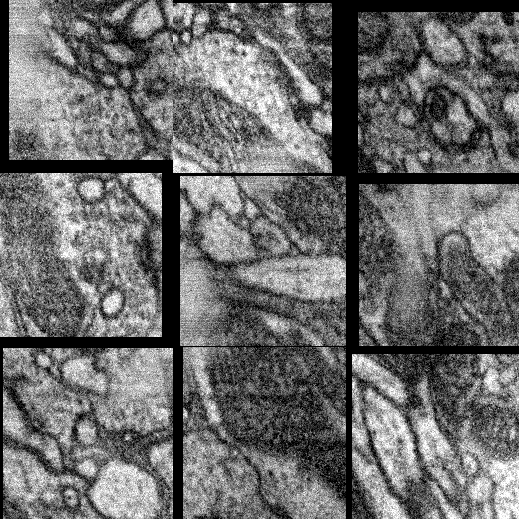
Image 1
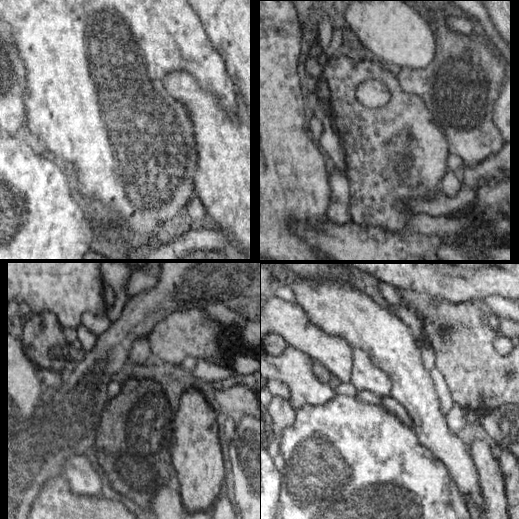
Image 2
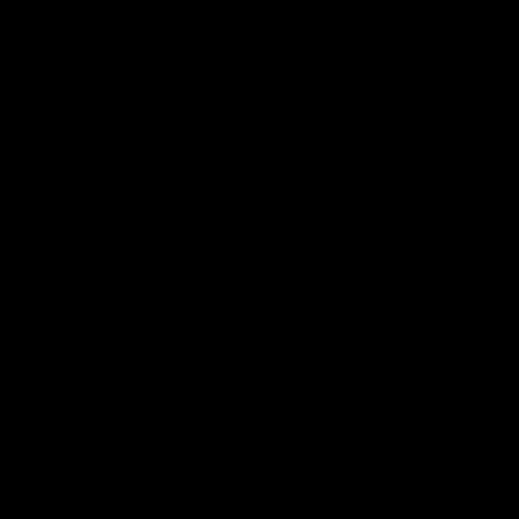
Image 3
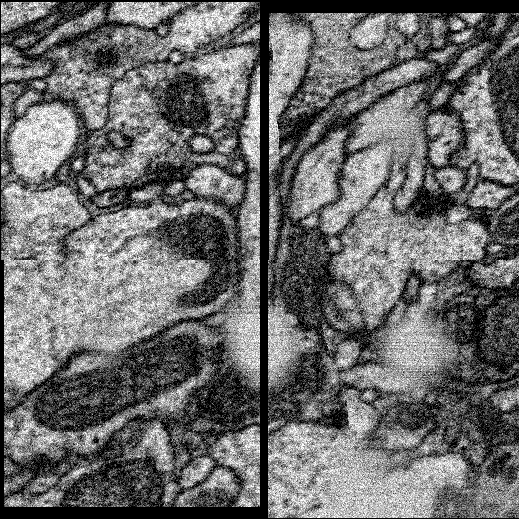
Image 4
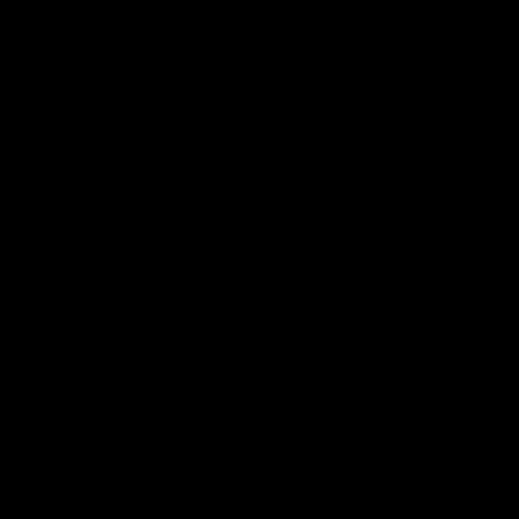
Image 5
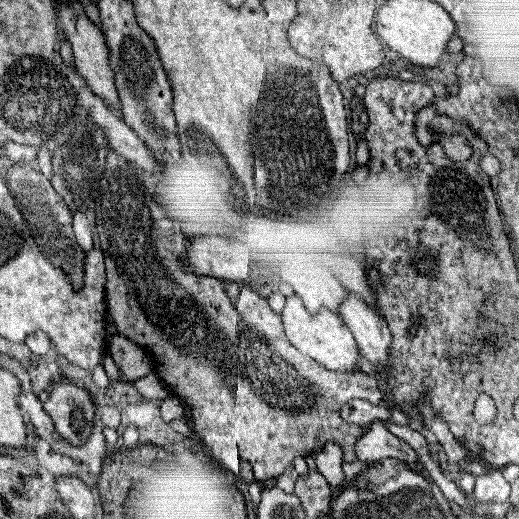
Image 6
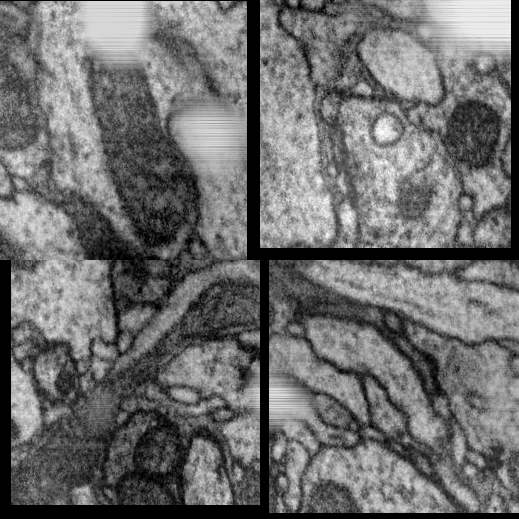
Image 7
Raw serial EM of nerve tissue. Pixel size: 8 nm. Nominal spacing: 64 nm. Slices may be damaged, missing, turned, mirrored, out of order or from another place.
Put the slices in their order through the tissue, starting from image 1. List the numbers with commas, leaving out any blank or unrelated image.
1, 6, 4, 7, 2

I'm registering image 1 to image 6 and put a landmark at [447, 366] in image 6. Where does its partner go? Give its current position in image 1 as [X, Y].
[73, 139]

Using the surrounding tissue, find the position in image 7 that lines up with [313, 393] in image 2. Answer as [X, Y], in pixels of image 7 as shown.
[329, 433]

